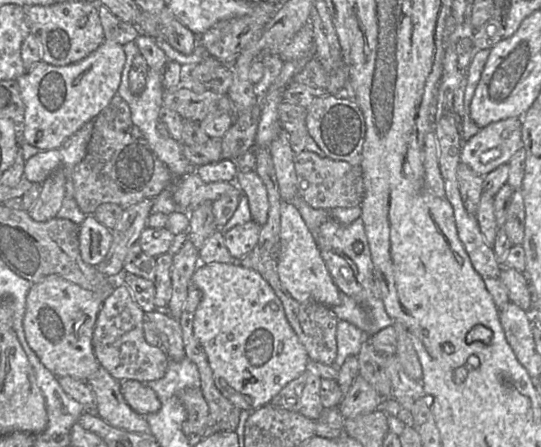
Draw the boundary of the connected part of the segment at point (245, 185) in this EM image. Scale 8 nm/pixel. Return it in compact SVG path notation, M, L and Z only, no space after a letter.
M237 169L235 182L248 198L252 219L260 226L264 225L268 219L269 201L267 189L258 174Z

